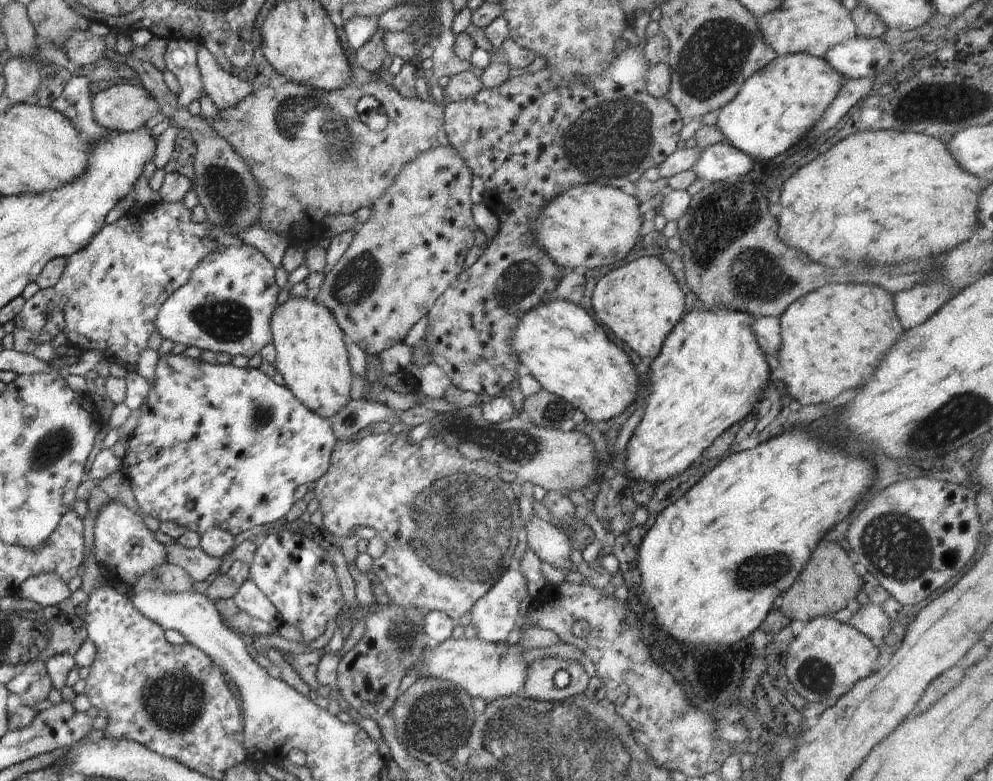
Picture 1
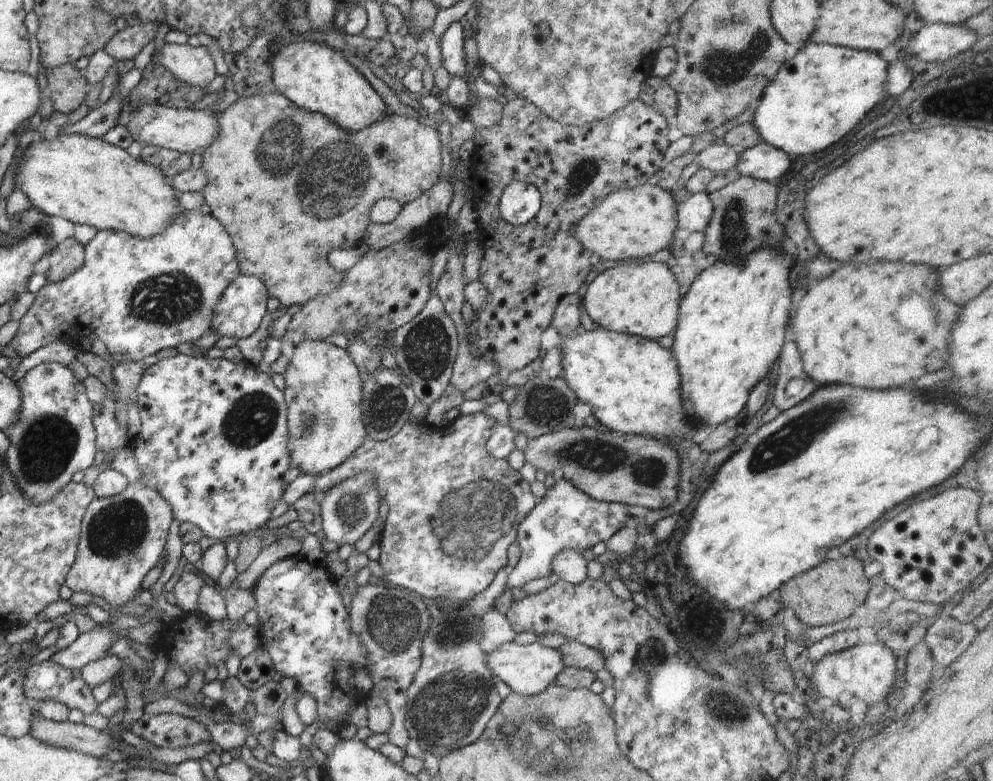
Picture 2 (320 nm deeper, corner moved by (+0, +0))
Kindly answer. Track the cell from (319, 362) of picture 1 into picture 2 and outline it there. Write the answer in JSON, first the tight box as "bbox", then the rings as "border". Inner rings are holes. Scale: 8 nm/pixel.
{"bbox":[283,340,368,478],"border":[[[305,340],[287,351],[289,365],[283,391],[287,402],[288,448],[291,467],[300,469],[301,474],[312,474],[318,478],[322,473],[340,466],[356,452],[368,438],[361,419],[362,376],[346,349],[333,345],[328,340]]]}

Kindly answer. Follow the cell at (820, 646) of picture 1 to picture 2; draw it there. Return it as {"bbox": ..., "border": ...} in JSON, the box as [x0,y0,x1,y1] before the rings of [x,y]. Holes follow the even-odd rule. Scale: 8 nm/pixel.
{"bbox":[809,642,898,709],"border":[[[883,642],[875,644],[854,645],[852,648],[829,654],[817,661],[809,676],[820,697],[828,697],[834,704],[849,709],[854,702],[860,700],[868,708],[884,702],[892,690],[898,688],[895,682],[898,658]]]}

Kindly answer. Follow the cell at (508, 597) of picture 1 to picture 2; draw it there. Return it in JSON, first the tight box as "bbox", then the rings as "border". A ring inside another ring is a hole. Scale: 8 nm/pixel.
{"bbox":[506,479,633,588],"border":[[[557,479],[516,528],[521,555],[516,566],[508,572],[506,588],[521,588],[534,578],[549,577],[553,573],[552,559],[560,551],[570,549],[582,555],[598,542],[610,540],[631,521],[633,517],[624,505],[594,500],[569,480]]]}

